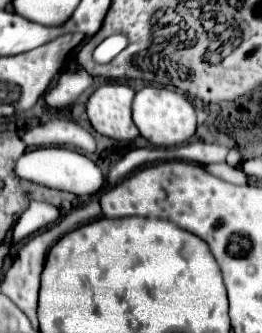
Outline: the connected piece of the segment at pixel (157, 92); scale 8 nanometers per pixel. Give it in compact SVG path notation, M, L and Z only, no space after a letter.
M143 87L133 99L133 121L139 133L157 147L173 147L189 141L197 127L197 115L191 101L171 87Z

